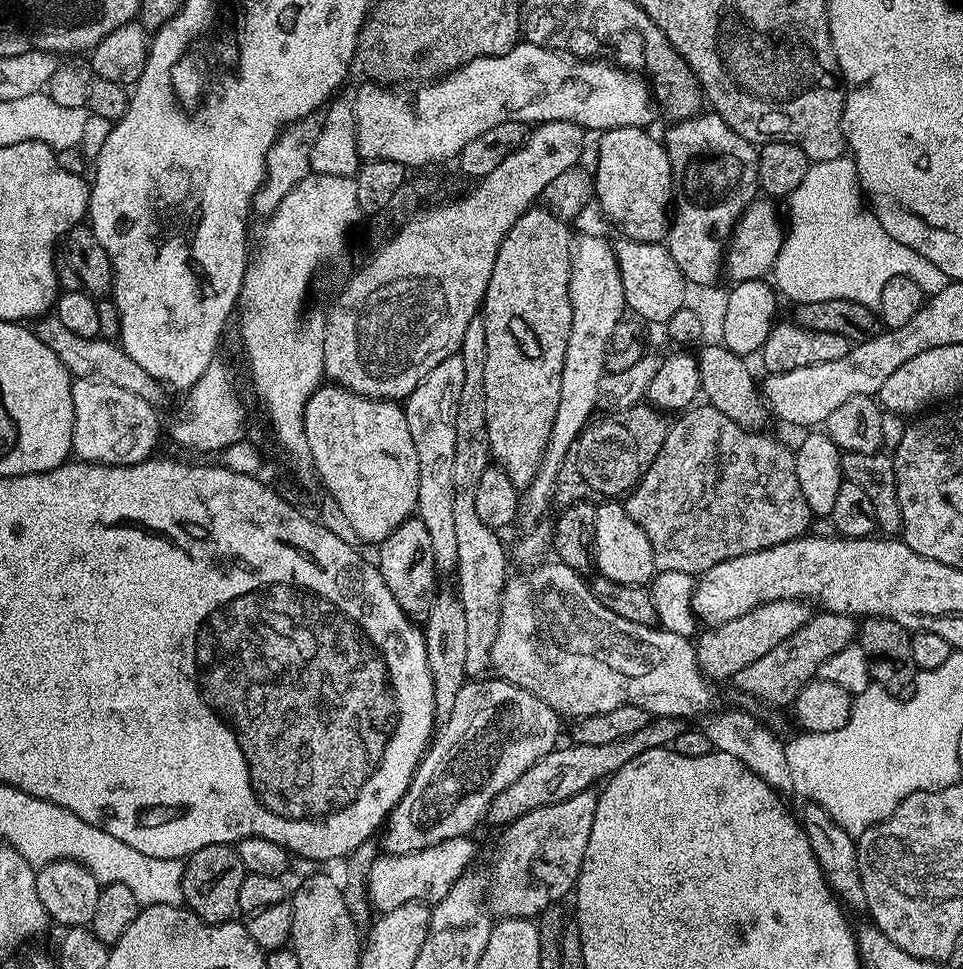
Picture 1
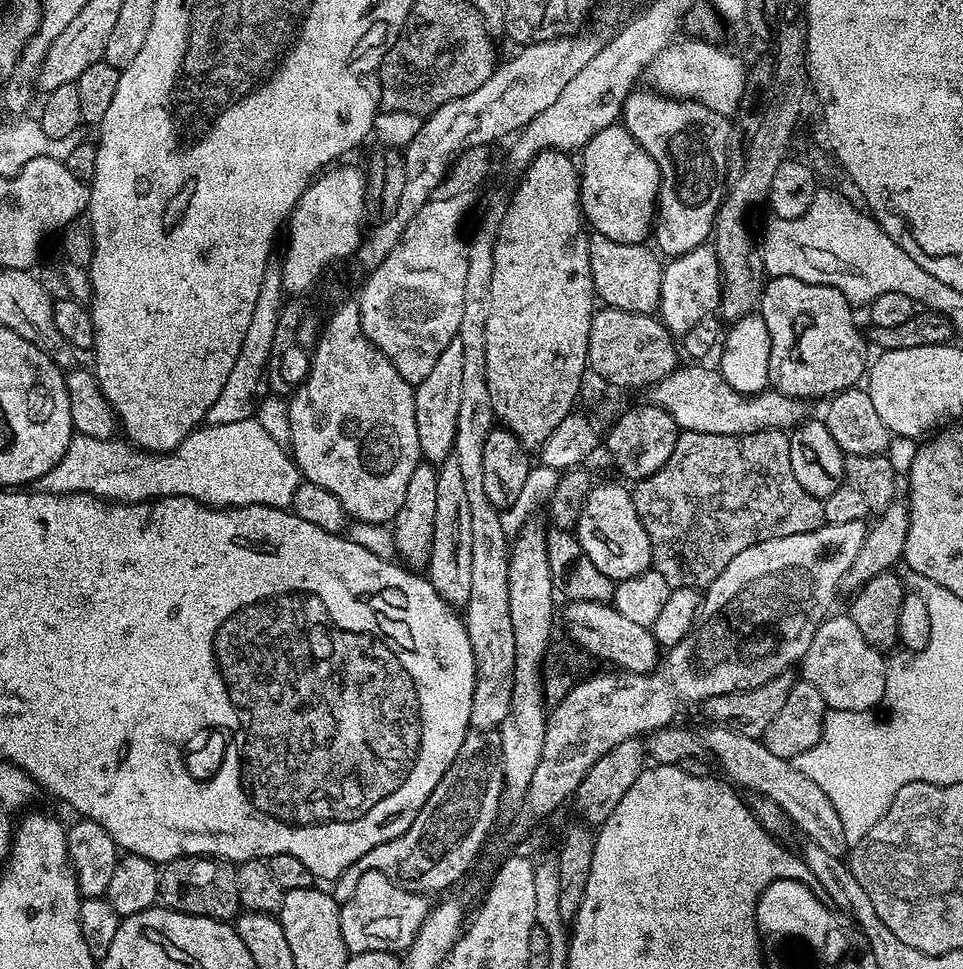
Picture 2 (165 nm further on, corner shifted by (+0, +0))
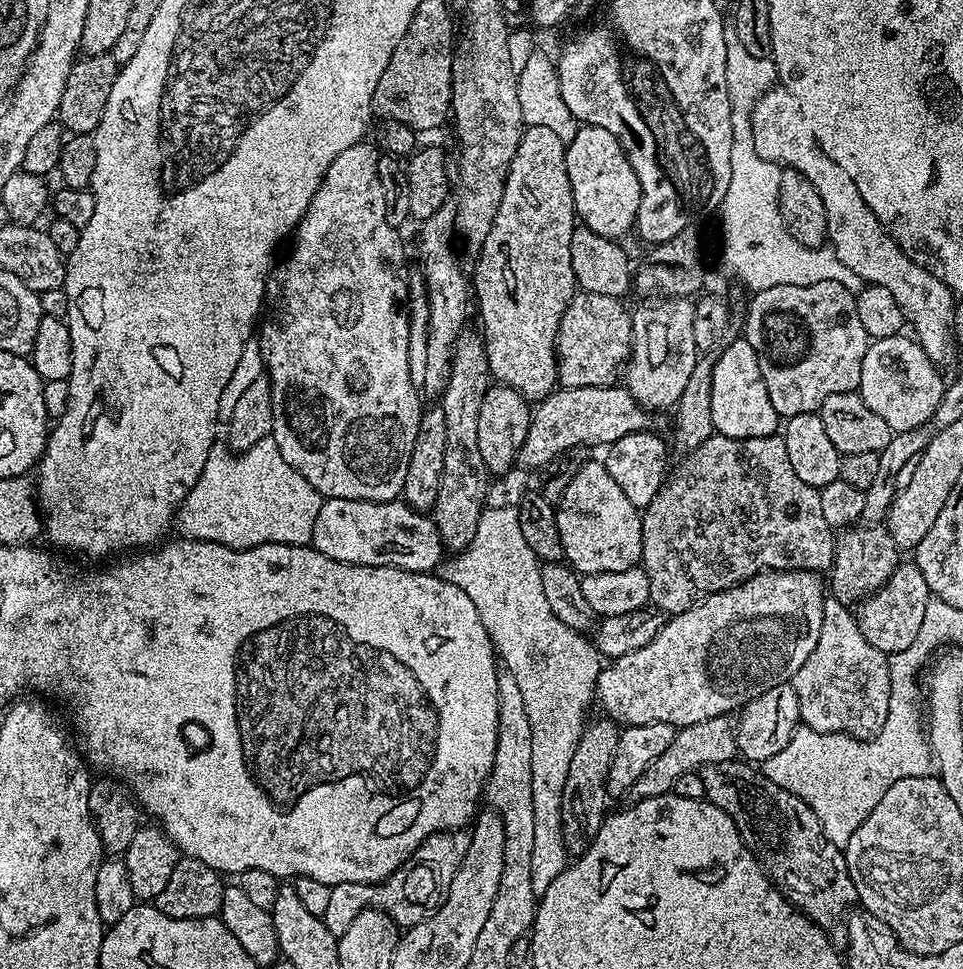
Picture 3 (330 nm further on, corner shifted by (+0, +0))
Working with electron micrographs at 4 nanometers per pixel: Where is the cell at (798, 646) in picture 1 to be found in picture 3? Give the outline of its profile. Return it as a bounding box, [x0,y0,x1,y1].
[631,715,737,800]

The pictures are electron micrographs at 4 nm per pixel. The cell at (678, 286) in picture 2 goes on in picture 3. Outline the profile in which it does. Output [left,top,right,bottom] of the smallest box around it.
[626,296,698,409]

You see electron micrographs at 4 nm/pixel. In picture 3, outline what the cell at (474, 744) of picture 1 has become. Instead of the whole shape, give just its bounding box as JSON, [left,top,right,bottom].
[322,830,470,938]

